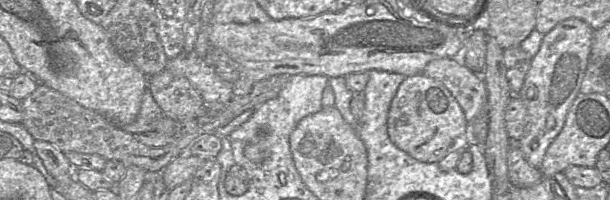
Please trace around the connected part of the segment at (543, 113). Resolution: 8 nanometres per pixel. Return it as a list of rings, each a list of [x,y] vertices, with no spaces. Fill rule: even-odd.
[[[569,18],[558,23],[544,35],[537,54],[532,58],[530,68],[525,76],[519,96],[529,115],[528,133],[519,141],[512,141],[524,154],[527,162],[539,168],[547,148],[562,130],[566,115],[574,99],[579,94],[580,86],[587,69],[592,46],[593,29],[583,20]]]

